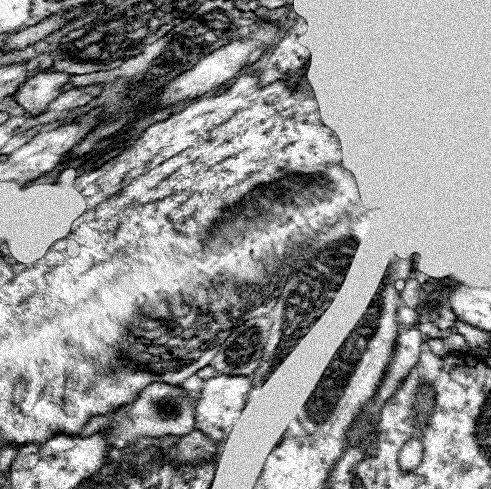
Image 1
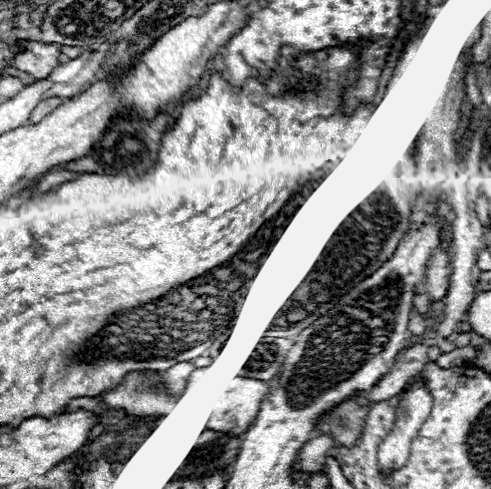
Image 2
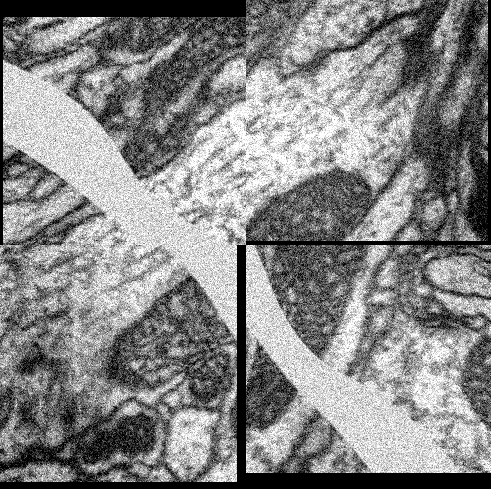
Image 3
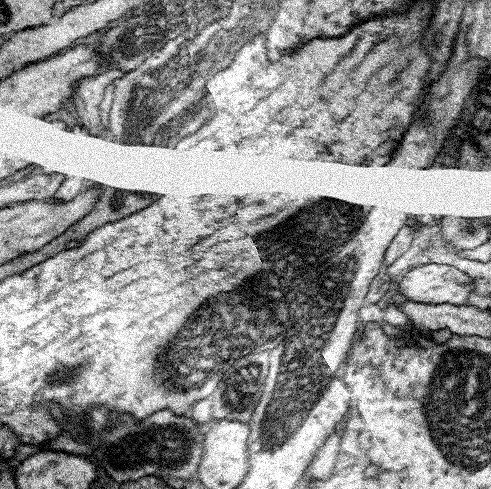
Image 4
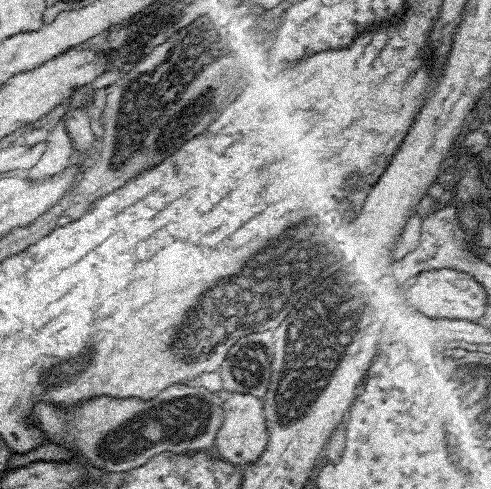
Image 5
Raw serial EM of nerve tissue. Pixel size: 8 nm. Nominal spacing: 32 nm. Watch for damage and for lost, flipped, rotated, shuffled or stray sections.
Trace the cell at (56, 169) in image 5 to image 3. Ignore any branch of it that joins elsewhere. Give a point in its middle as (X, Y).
(46, 187)

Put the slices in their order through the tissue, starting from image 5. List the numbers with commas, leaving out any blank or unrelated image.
5, 4, 3, 1, 2

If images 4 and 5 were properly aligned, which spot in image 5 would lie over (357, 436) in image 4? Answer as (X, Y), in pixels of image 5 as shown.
(364, 422)

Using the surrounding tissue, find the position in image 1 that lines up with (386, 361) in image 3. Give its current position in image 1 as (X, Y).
(406, 396)

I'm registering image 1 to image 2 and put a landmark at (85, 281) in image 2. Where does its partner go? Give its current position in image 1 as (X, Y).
(72, 294)

